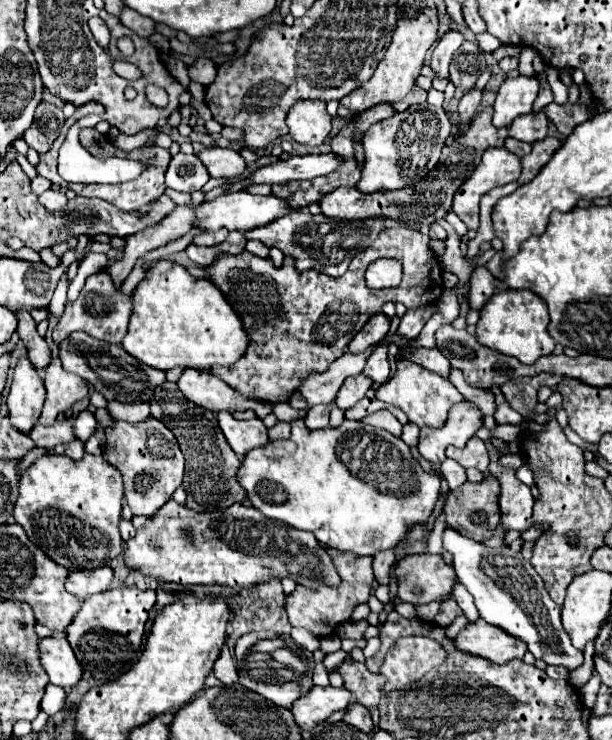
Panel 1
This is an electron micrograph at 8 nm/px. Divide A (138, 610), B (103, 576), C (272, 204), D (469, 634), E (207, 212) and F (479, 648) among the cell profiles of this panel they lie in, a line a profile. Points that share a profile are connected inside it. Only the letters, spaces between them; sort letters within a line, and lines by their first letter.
A
B
C E
D F

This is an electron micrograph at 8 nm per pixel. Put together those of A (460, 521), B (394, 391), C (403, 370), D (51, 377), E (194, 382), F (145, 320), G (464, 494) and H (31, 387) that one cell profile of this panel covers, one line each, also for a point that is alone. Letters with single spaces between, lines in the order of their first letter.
A G
B C
D
E
F
H

